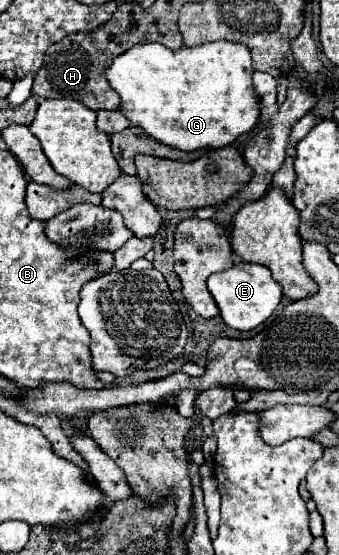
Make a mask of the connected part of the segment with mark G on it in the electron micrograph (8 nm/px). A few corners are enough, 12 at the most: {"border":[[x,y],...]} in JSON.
{"border":[[140,43],[104,71],[130,125],[220,149],[260,121],[250,51]]}

